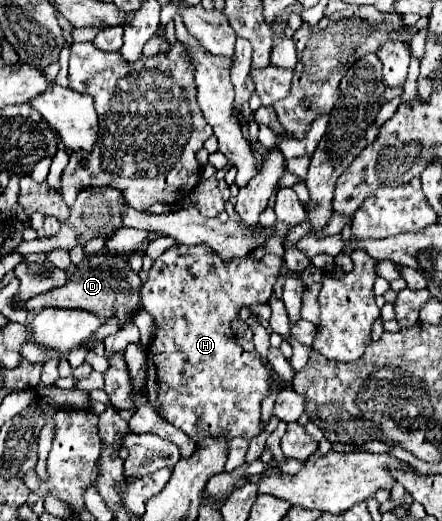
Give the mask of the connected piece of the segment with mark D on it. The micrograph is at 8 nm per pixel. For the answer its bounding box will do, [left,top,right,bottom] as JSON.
[27,250,143,328]

